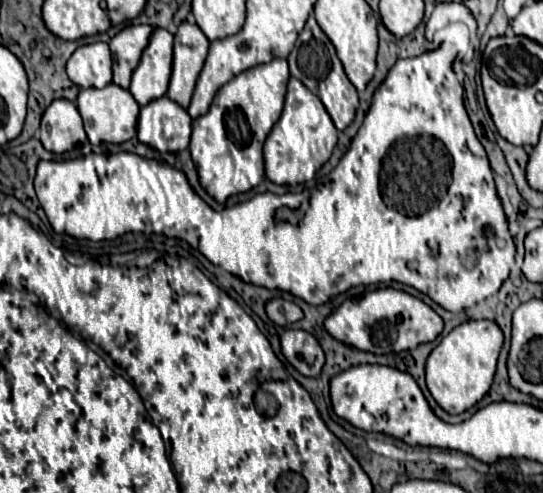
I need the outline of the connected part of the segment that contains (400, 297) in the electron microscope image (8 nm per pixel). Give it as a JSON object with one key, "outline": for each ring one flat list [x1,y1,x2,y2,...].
{"outline":[[383,288,365,292,355,298,347,298,335,312,325,320,325,330,343,344,373,354,389,354,401,350,413,350,423,342,433,342,443,332,441,316,431,310,419,298,401,290]]}

